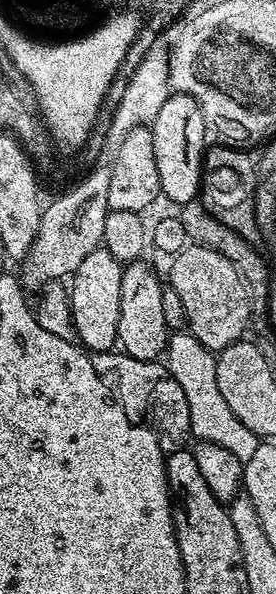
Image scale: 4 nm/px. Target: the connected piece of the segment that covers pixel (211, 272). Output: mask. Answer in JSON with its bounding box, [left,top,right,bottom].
[169,243,248,354]

